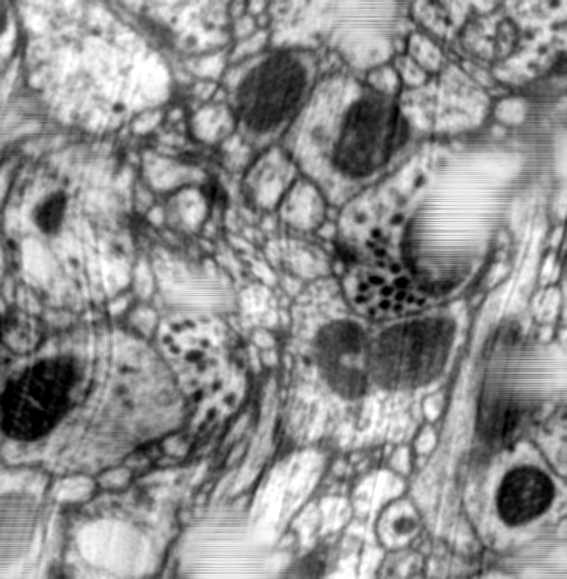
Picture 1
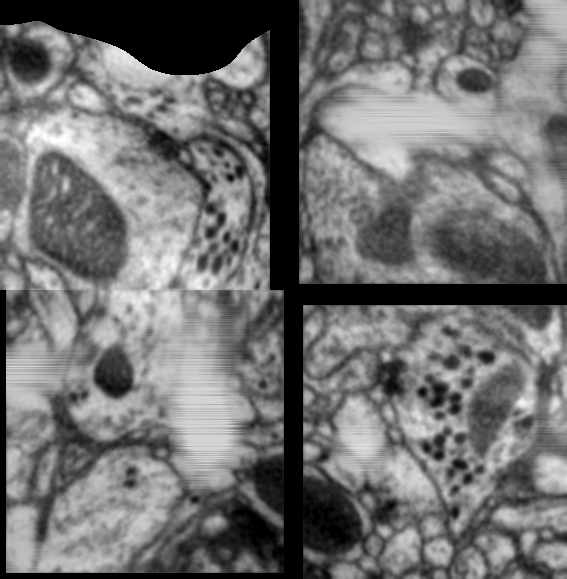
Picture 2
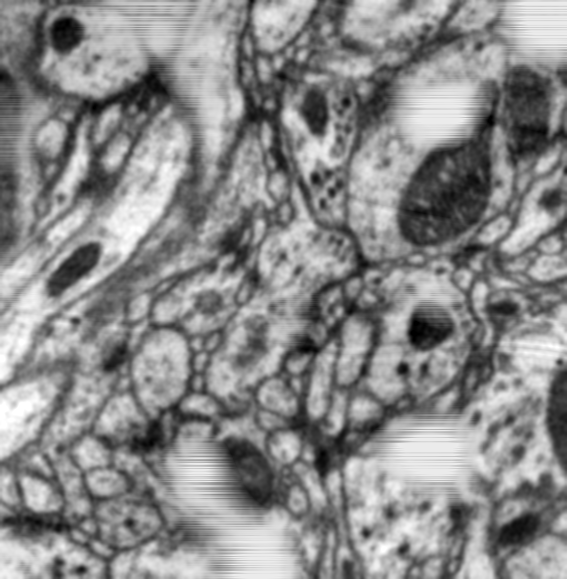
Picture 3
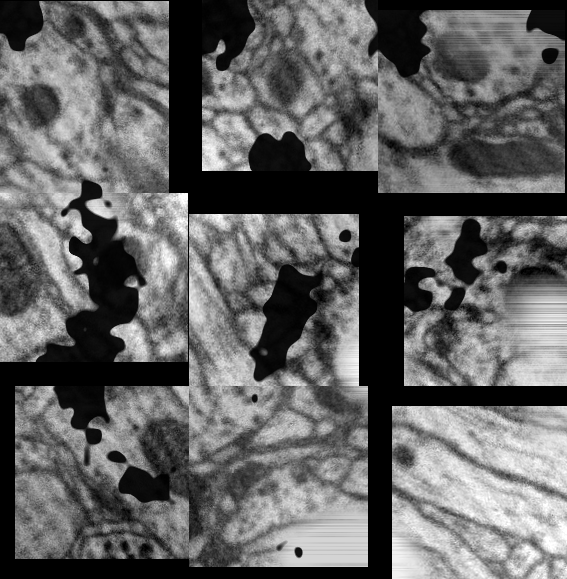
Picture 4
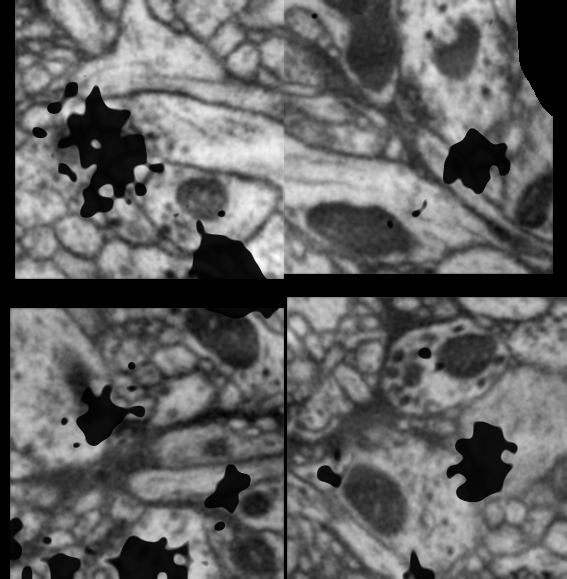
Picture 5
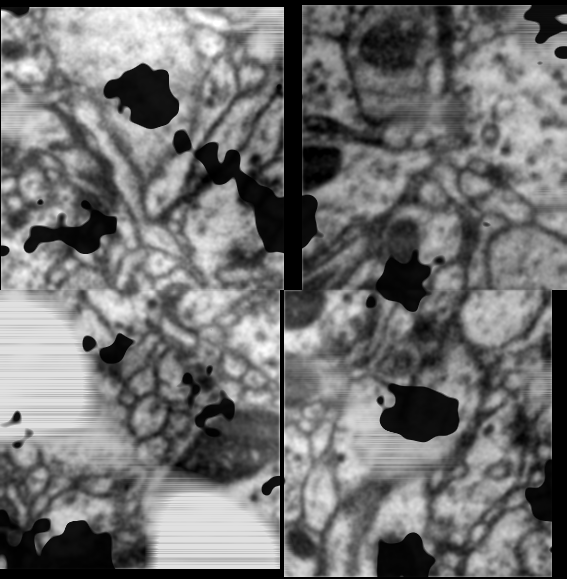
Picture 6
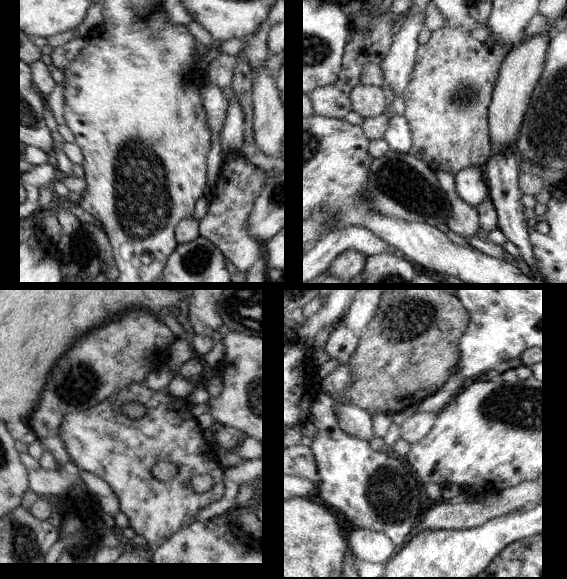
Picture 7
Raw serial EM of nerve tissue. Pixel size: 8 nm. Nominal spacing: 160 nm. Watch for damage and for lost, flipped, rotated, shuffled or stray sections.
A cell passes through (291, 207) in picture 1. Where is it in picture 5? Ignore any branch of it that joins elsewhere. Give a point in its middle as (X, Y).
(189, 208)

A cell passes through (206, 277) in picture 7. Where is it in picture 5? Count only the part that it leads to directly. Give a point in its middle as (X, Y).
(243, 62)

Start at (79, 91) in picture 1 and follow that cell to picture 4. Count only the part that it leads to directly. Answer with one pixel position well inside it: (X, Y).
(271, 496)

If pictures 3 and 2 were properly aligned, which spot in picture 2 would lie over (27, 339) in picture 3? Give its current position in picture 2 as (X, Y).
(516, 404)

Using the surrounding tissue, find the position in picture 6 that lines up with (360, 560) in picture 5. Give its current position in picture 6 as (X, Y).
(202, 203)

